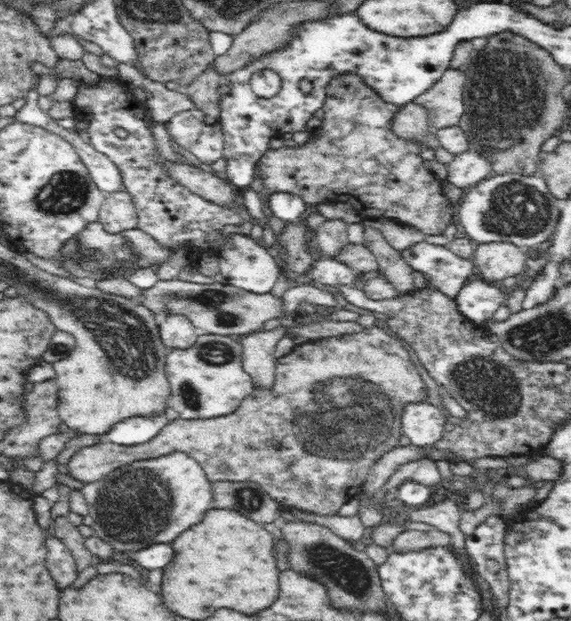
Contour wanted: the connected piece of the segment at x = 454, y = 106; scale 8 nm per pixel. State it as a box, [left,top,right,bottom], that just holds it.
[414,69,465,129]

